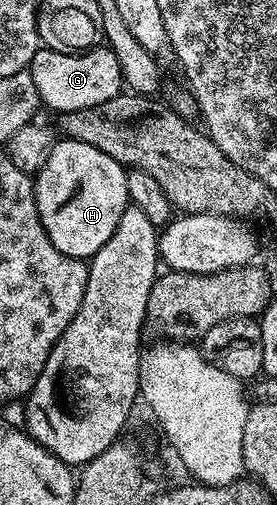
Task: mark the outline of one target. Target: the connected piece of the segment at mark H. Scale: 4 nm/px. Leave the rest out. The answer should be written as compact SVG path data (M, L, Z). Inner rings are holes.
M59 138L36 172L34 196L40 221L56 249L73 259L89 260L116 233L120 217L130 203L127 168L108 153L75 139Z

